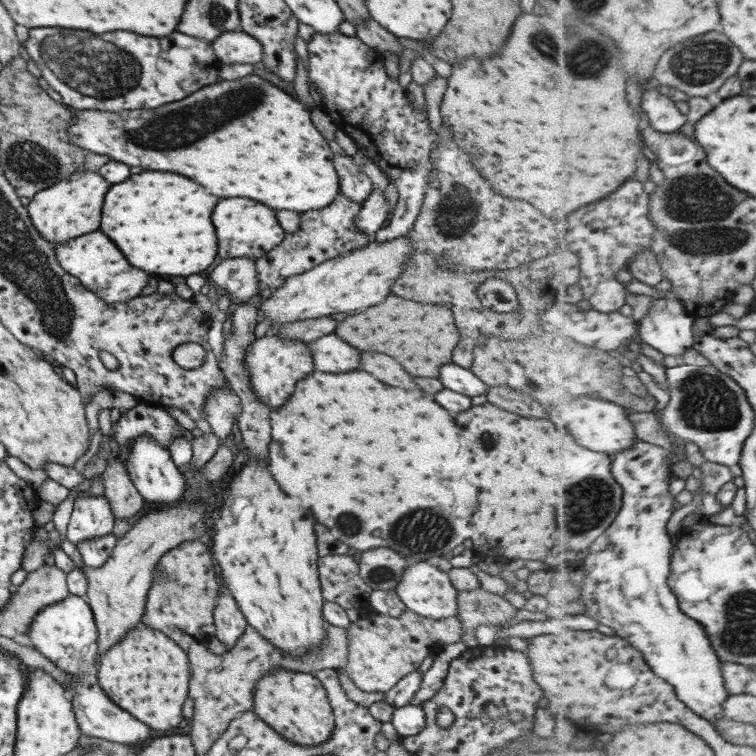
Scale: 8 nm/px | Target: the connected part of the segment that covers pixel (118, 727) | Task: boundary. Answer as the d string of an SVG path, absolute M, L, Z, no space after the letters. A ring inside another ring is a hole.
M72 594L61 602L46 606L31 620L27 635L32 641L32 646L42 656L51 660L65 674L75 676L71 680L73 684L71 703L80 732L108 742L129 744L140 748L152 739L151 728L112 702L100 686L95 665L97 660L95 656L99 651L98 627L94 620L94 613L85 598Z

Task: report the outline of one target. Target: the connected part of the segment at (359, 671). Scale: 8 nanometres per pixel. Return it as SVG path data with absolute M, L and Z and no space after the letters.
M406 609L402 616L394 618L384 614L370 614L368 618L358 618L347 628L347 639L349 640L348 662L344 666L345 673L353 680L353 683L367 693L388 692L396 686L404 676L414 672L426 656L433 655L436 650L446 644L460 642L463 635L463 626L457 616L442 619L431 619L420 616L410 609Z

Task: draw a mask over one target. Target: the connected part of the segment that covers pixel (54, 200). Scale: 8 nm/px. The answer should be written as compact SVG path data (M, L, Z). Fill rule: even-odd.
M77 170L50 188L37 192L27 206L36 230L51 244L64 244L100 228L100 210L110 184L97 172Z

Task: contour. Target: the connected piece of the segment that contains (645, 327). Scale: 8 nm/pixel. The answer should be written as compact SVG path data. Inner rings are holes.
M656 298L651 311L641 322L640 340L668 356L686 356L696 346L694 329L697 319L679 298Z

